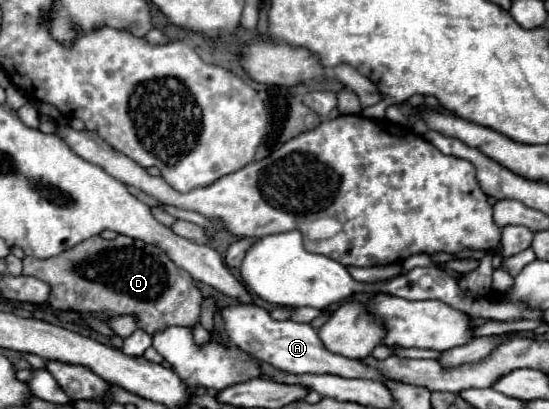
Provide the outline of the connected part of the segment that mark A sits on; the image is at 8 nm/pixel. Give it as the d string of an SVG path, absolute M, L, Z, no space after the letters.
M237 303L237 305L221 307L219 315L223 319L223 329L231 345L239 347L241 351L249 353L251 357L259 361L273 365L279 371L293 373L293 375L331 373L331 375L351 377L351 379L371 379L371 381L381 381L381 383L389 381L389 377L383 375L379 369L369 367L359 359L349 359L349 357L341 357L341 355L333 355L331 351L325 351L313 327L305 323L295 323L295 321L269 319L269 313L255 303Z

